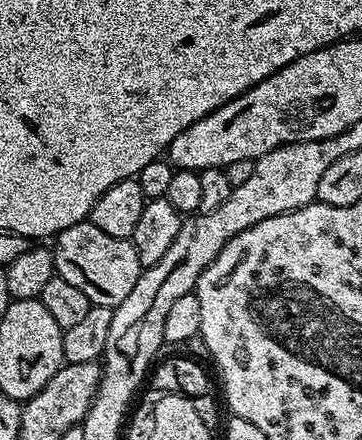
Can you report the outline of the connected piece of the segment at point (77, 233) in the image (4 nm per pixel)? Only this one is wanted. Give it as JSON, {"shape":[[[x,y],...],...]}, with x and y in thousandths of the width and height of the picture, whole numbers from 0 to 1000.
{"shape":[[[249,502],[202,511],[149,536],[146,577],[152,620],[191,639],[191,648],[224,657],[224,666],[268,698],[329,698],[334,684],[367,666],[367,648],[378,648],[390,623],[378,566],[362,545],[301,539],[301,530],[279,530],[279,520]]]}

